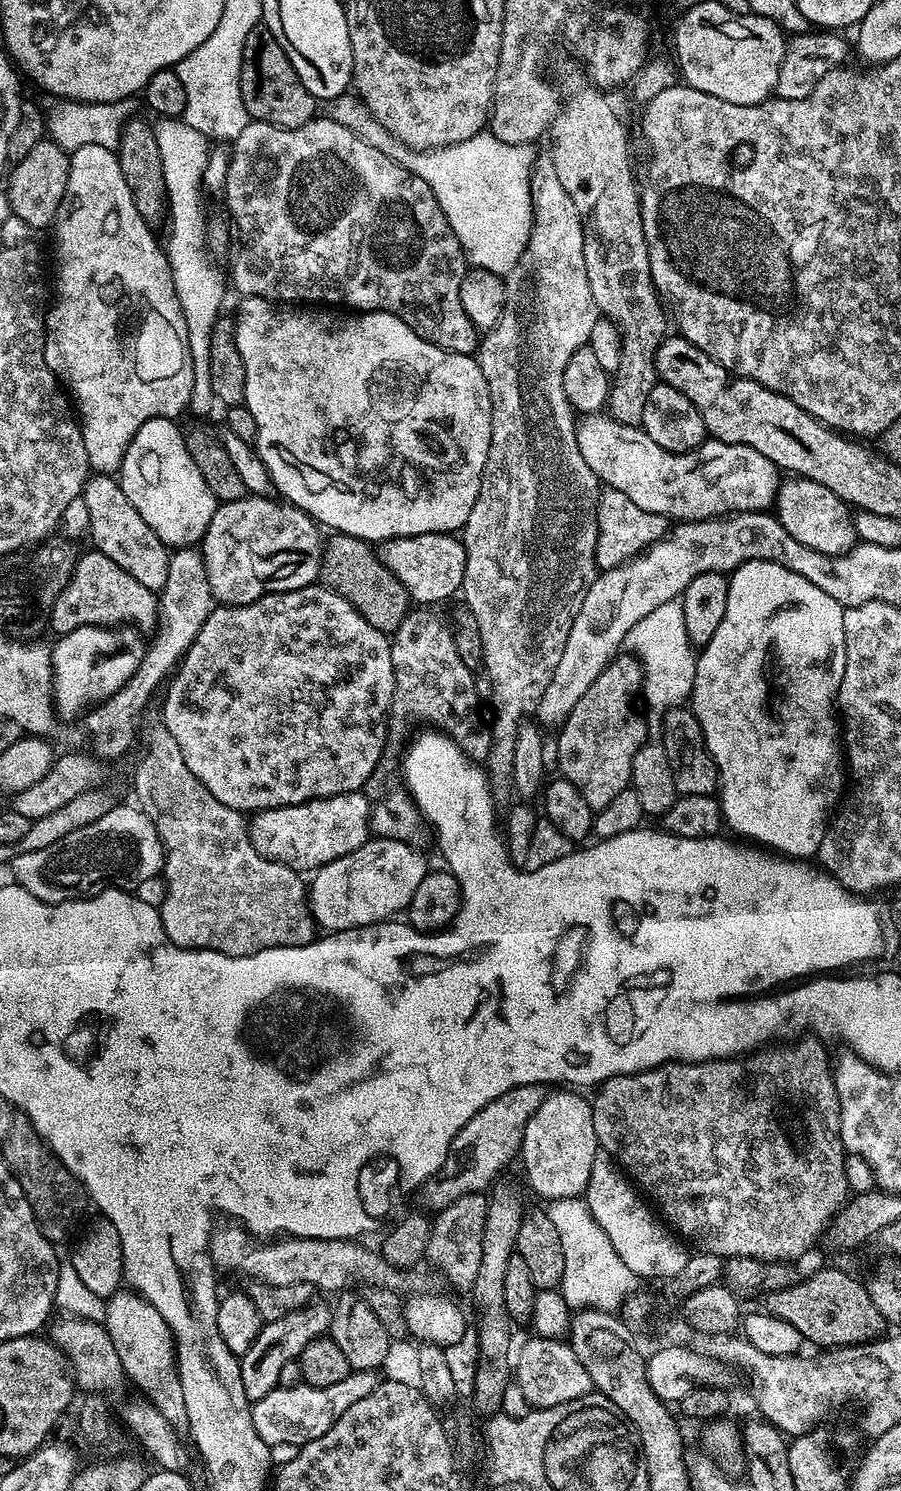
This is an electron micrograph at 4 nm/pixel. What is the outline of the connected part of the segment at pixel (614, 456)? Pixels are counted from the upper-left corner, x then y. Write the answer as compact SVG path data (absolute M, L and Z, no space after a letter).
M588 414L585 416L588 417L586 417L584 421L581 419L579 423L577 423L576 437L580 443L580 449L582 450L582 458L586 458L586 466L590 466L592 475L596 477L601 485L613 488L614 490L622 490L622 494L626 494L626 498L630 498L630 502L634 502L634 506L638 506L642 510L658 514L661 518L668 518L668 516L680 516L676 518L707 518L721 514L735 514L739 511L762 512L773 507L778 491L778 479L776 480L778 468L772 463L770 458L763 456L754 446L734 444L726 440L708 438L697 444L696 447L688 449L687 452L671 452L662 446L658 446L658 442L654 442L654 438L650 438L650 434L646 434L643 428L635 424L623 424L618 420L612 419L612 417L607 414Z

